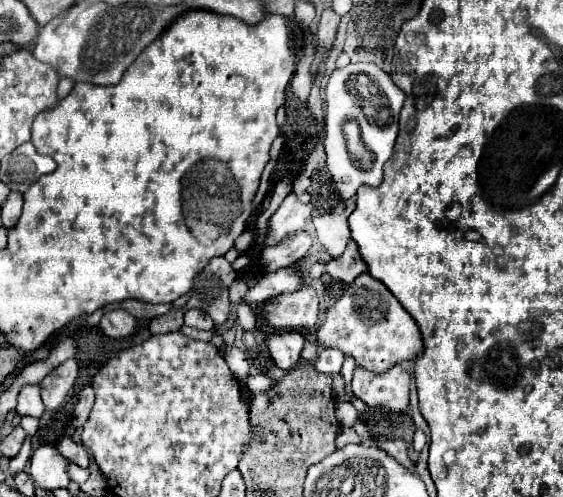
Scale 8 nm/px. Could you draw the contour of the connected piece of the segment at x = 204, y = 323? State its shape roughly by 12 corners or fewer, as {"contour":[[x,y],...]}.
{"contour":[[188,309],[184,325],[204,331],[214,329],[210,315]]}

